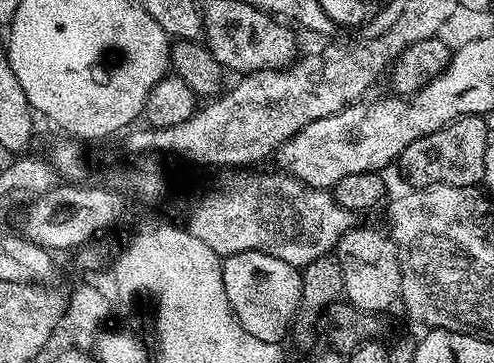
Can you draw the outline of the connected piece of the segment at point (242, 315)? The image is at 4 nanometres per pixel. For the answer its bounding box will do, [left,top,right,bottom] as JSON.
[221,252,302,343]

